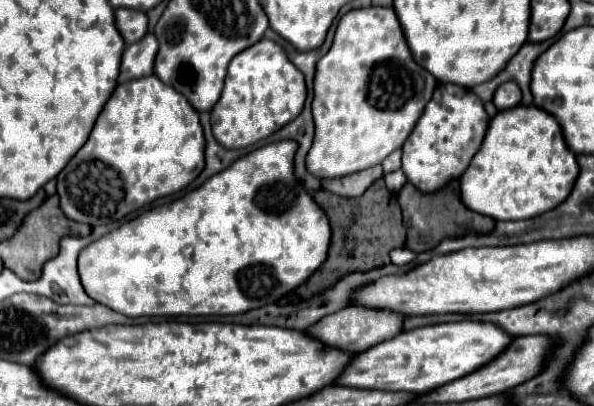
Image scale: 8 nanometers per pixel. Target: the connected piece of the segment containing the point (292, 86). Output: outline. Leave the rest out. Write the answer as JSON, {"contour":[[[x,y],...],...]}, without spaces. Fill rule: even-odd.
{"contour":[[[262,38],[236,54],[228,66],[226,84],[212,110],[212,132],[224,148],[246,148],[268,138],[294,120],[306,102],[304,74],[288,60],[286,52],[272,40]]]}

